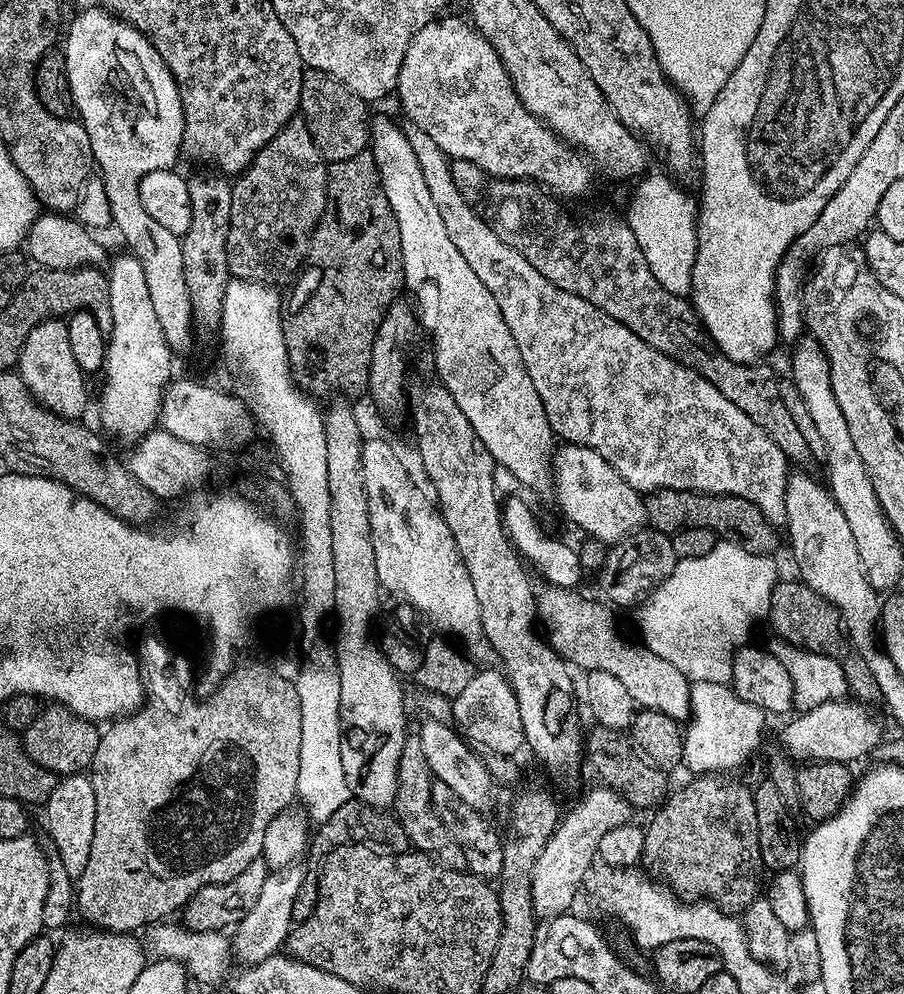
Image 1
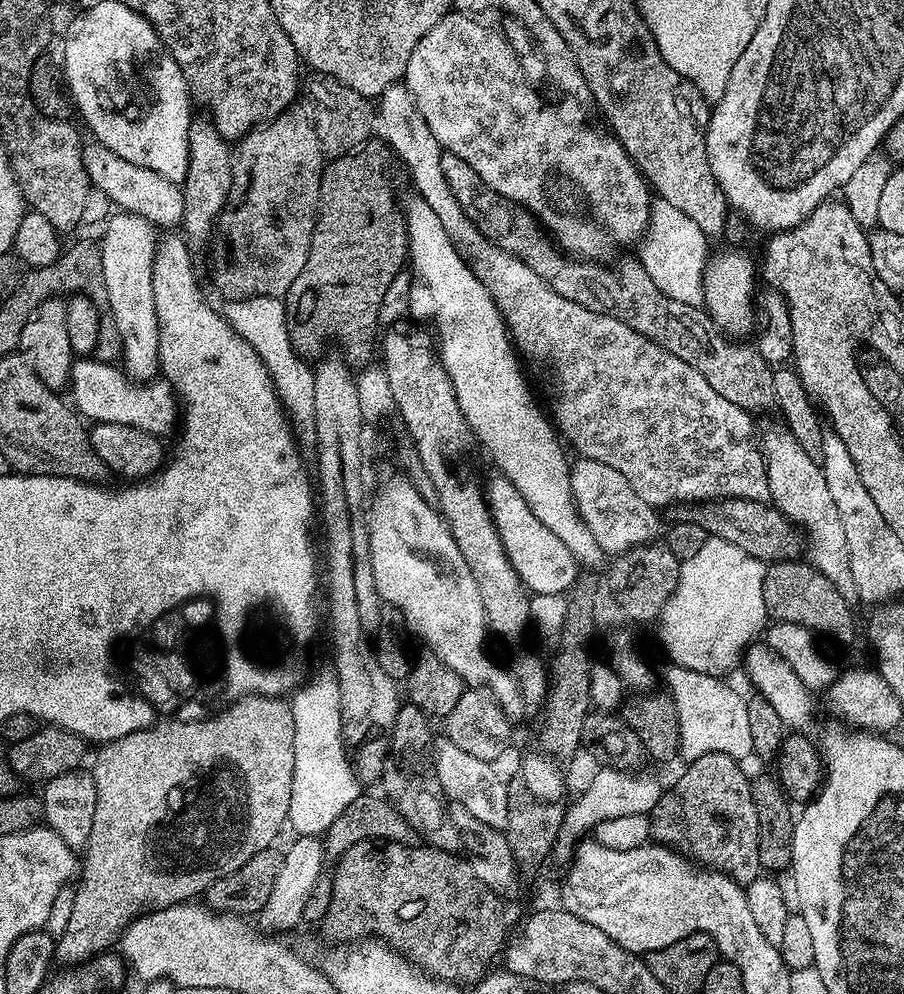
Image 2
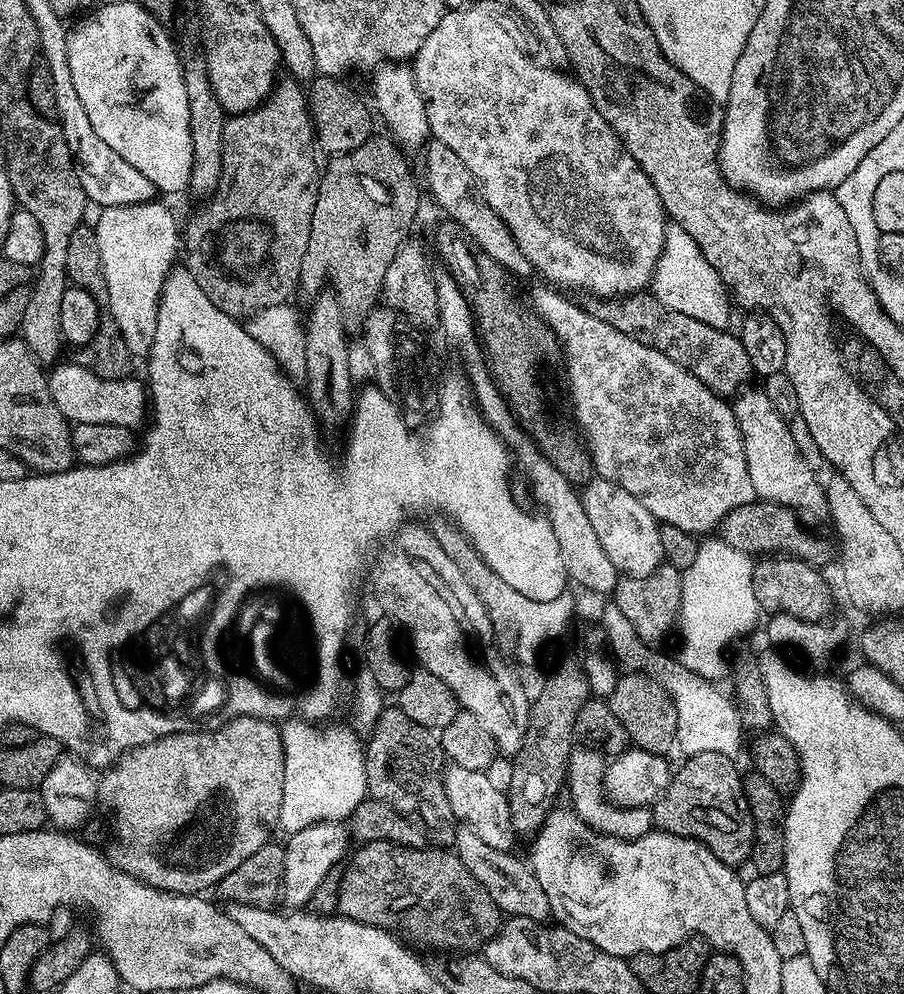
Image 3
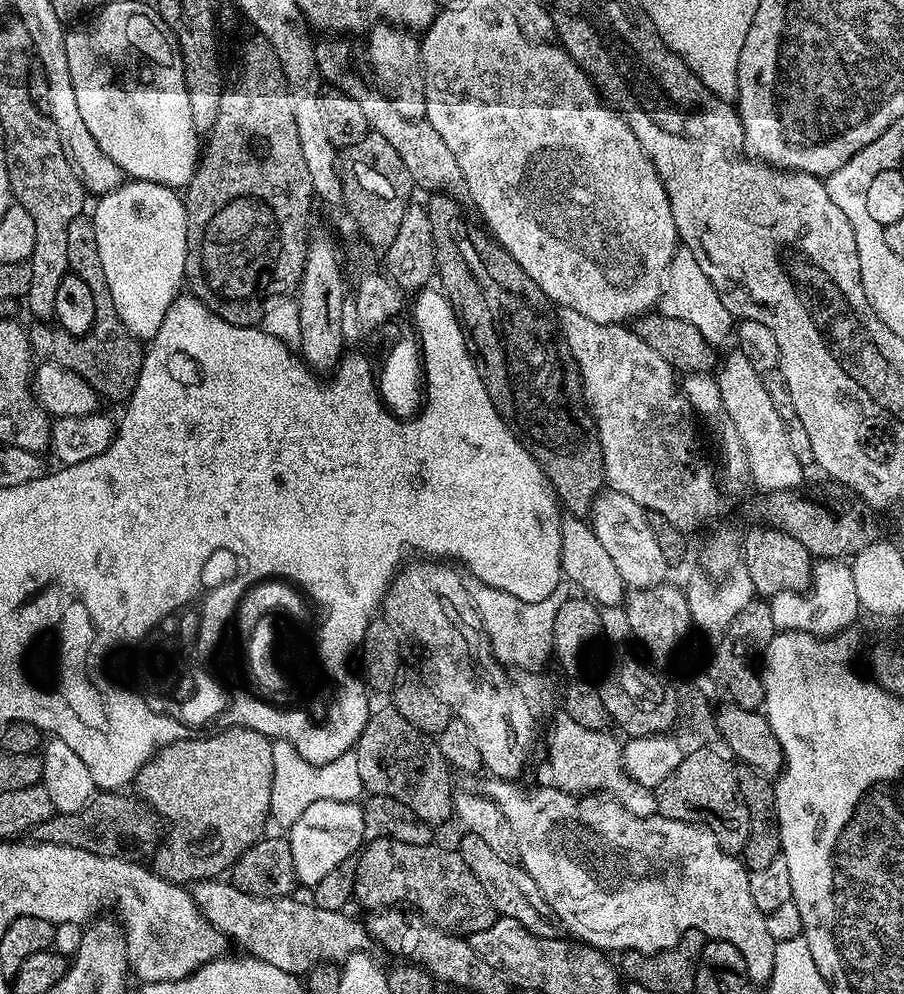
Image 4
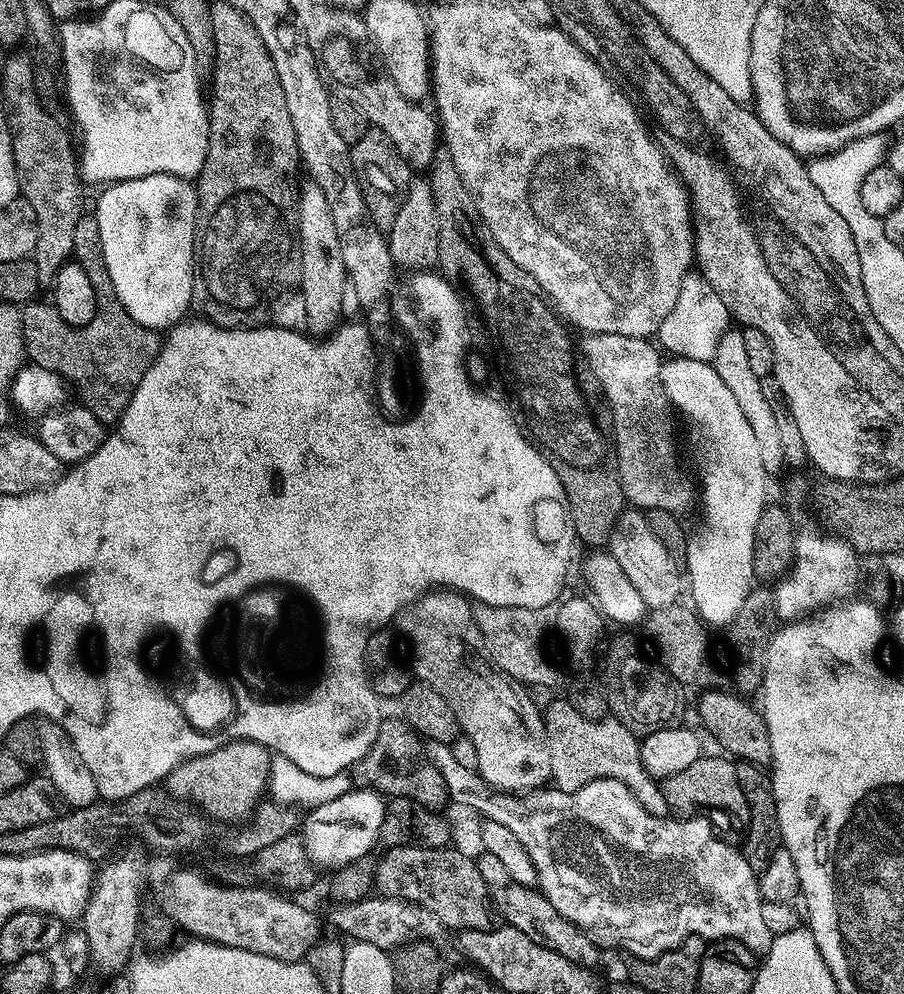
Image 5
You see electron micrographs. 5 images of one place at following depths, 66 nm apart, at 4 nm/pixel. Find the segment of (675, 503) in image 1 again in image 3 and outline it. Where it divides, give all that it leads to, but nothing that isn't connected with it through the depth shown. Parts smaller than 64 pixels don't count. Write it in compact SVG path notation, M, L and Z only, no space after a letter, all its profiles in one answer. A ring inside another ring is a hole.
M757 499L754 504L738 506L722 518L718 529L719 539L730 546L749 554L787 554L805 560L807 564L825 566L833 563L834 544L824 536L811 532L809 525L796 515L793 508L781 504L771 504L768 500Z

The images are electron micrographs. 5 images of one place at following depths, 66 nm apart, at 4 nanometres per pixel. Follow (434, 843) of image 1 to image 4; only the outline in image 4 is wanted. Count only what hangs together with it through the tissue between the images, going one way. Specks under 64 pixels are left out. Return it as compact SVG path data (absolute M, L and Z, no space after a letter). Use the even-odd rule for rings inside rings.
M394 710L373 711L368 730L356 743L354 753L365 793L394 798L402 806L414 810L422 822L433 826L447 825L453 819L453 769L446 762L439 743L428 733L418 730L418 726L410 726L402 714Z

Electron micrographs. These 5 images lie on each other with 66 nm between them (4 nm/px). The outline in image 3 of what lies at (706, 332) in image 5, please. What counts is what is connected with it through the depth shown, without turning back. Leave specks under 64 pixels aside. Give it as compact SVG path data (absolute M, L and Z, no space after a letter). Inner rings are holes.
M669 223L664 235L662 254L652 275L650 292L658 298L658 302L662 302L662 306L678 310L680 314L690 314L690 318L698 318L700 322L706 322L706 326L729 327L730 296L720 281L720 275L710 262L706 262L706 254L702 254L698 242L694 242L694 238L690 238L690 234L676 223Z

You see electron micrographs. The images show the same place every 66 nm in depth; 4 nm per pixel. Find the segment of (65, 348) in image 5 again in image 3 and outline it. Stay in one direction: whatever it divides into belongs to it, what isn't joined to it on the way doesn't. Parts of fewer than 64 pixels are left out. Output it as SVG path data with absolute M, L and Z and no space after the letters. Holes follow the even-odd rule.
M81 222L76 227L74 234L70 234L70 246L66 250L66 270L68 279L75 287L85 288L87 292L92 292L98 302L100 309L100 325L98 334L90 338L90 342L79 349L80 352L74 356L75 363L86 366L94 374L102 378L111 380L122 380L129 375L128 367L134 360L134 354L126 346L114 318L110 314L108 307L108 291L106 290L106 274L102 266L102 254L98 254L98 238L93 225Z

